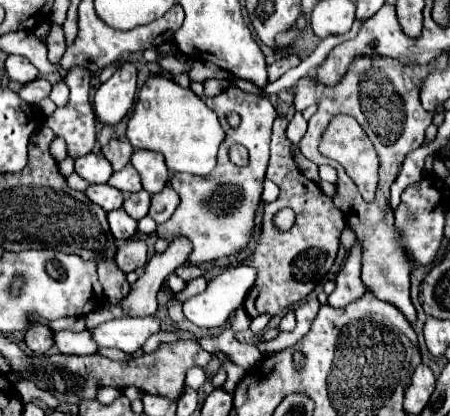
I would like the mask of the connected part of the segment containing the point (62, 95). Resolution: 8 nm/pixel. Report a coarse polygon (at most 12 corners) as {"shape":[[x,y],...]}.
{"shape":[[64,81],[53,84],[49,97],[57,107],[65,106],[69,99]]}

